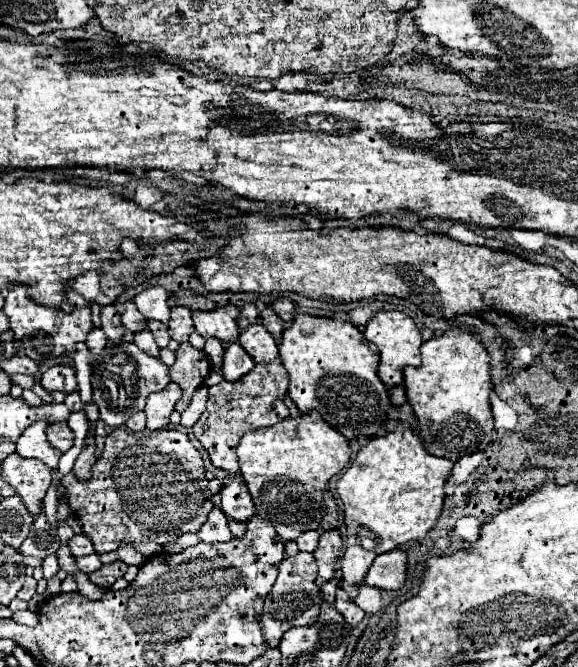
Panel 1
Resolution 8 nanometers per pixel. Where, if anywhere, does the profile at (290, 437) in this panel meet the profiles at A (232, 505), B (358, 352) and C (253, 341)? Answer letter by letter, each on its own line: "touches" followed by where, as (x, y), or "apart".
A: touches (248, 492)
B: touches (328, 423)
C: apart

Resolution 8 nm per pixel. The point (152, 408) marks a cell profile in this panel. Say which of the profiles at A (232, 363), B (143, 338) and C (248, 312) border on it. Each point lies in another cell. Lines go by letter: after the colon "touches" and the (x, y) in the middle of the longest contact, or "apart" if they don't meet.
A: apart
B: apart
C: apart

